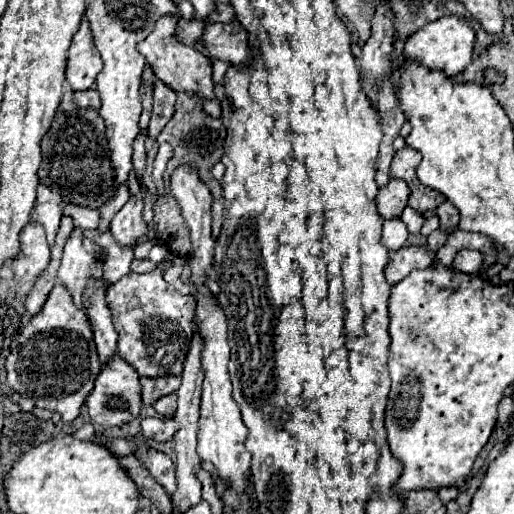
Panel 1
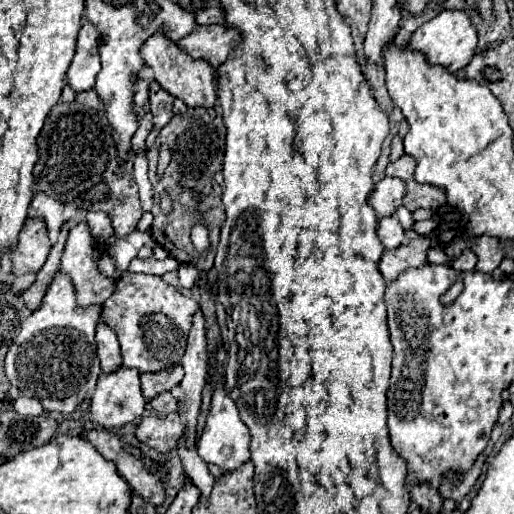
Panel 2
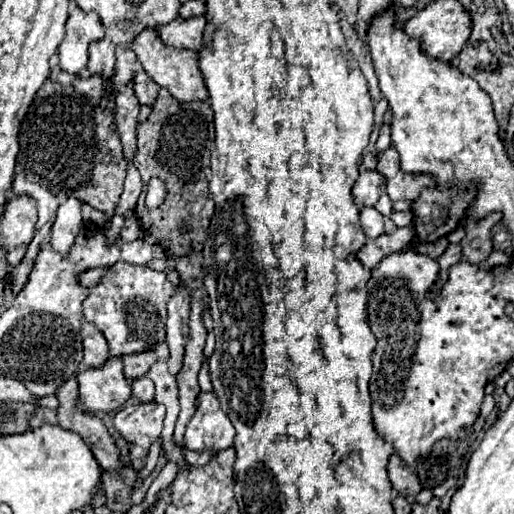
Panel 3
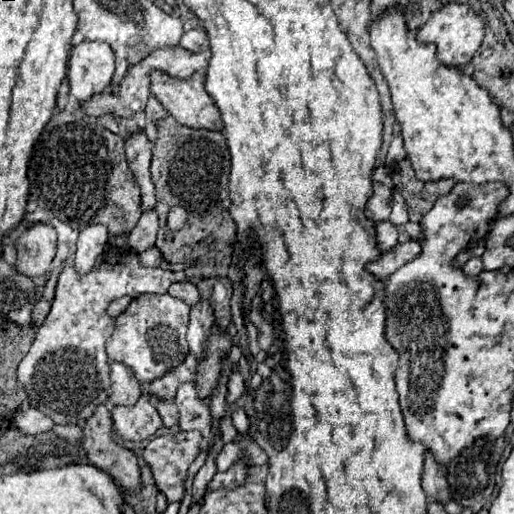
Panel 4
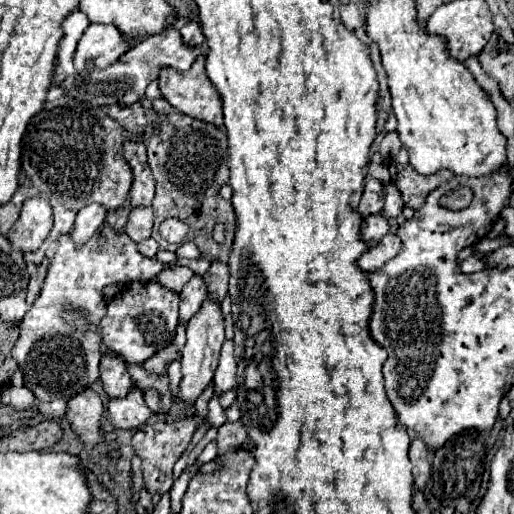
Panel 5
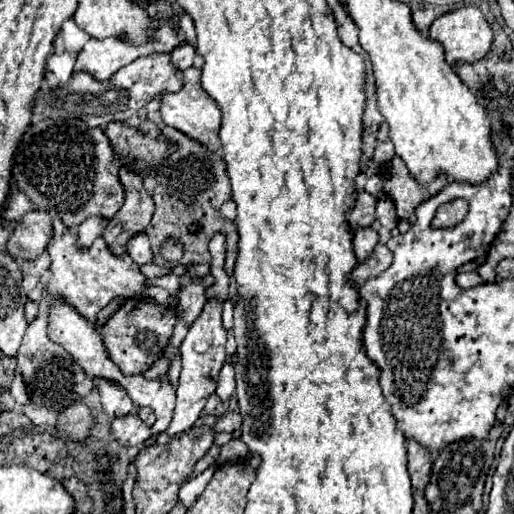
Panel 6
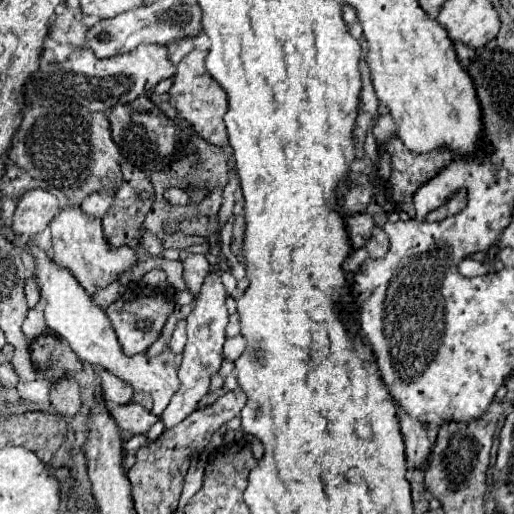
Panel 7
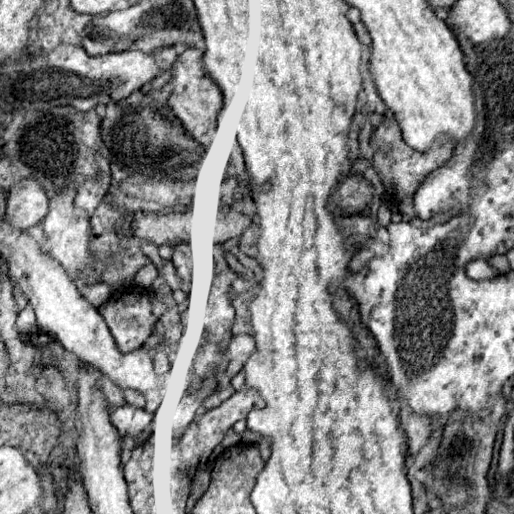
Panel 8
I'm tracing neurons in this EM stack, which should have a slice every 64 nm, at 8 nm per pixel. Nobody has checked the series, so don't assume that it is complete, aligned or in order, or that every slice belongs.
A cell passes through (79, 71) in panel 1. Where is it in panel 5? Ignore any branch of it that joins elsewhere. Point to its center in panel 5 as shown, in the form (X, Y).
(103, 43)

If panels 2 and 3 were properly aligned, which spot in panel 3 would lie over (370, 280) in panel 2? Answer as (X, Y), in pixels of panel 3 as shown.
(355, 271)

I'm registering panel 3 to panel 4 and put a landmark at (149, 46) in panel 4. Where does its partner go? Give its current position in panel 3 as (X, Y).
(141, 18)

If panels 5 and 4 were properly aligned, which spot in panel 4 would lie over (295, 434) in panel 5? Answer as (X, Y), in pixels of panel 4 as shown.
(308, 443)

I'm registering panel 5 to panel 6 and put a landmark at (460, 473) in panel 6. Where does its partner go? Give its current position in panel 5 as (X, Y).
(460, 460)

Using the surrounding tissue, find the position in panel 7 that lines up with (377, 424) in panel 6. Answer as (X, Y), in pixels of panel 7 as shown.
(378, 410)

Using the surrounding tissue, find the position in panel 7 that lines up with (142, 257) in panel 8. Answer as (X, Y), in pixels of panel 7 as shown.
(151, 258)

